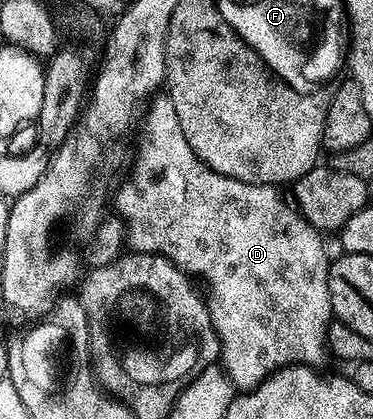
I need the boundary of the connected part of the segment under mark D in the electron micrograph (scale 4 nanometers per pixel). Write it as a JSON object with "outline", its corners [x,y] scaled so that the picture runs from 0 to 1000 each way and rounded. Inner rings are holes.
{"outline":[[[421,222],[394,246],[381,272],[381,289],[370,301],[370,327],[362,332],[362,348],[365,379],[354,387],[354,408],[346,411],[343,427],[324,439],[322,456],[311,463],[311,492],[306,482],[308,508],[332,530],[330,547],[338,551],[340,585],[354,585],[346,589],[370,606],[429,606],[440,616],[458,621],[480,644],[491,644],[496,654],[517,666],[539,663],[547,671],[547,683],[558,690],[558,714],[552,714],[558,766],[566,785],[571,790],[579,785],[579,807],[590,814],[592,859],[587,857],[587,862],[595,866],[595,881],[619,907],[625,924],[643,936],[681,931],[697,914],[721,902],[737,883],[751,883],[761,874],[858,878],[858,871],[869,864],[869,852],[879,854],[885,845],[879,833],[879,780],[895,766],[890,728],[885,726],[885,687],[879,685],[885,606],[869,599],[869,578],[858,570],[866,568],[861,551],[845,549],[807,516],[791,489],[769,470],[761,475],[751,465],[753,456],[743,446],[694,444],[649,430],[627,430],[617,420],[595,420],[584,411],[566,406],[525,370],[520,353],[509,353],[509,344],[499,344],[499,322],[488,317],[488,296],[477,296],[477,267],[448,222]]]}

